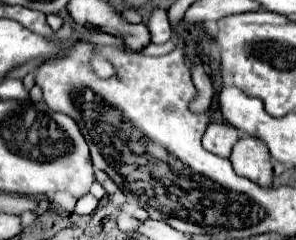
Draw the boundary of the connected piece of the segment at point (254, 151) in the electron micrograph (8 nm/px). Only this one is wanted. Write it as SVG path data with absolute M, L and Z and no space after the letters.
M240 137L232 149L230 163L234 171L260 187L272 185L272 163L266 143L256 137Z

